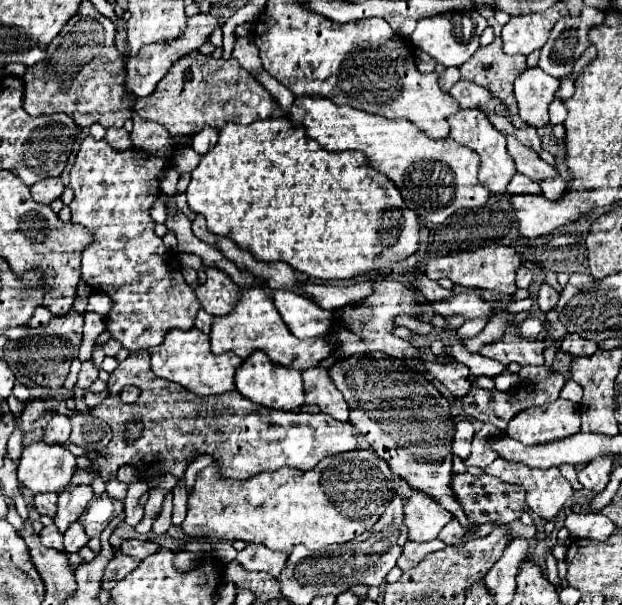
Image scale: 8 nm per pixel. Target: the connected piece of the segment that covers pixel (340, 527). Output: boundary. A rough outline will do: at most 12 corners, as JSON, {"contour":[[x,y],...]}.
{"contour":[[324,458],[238,482],[204,468],[182,530],[284,552],[372,530],[326,492]]}

